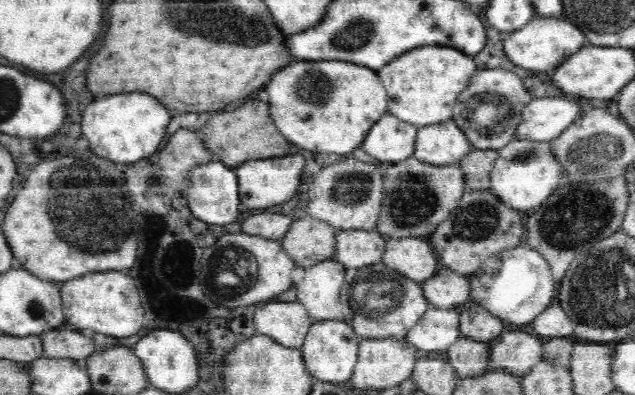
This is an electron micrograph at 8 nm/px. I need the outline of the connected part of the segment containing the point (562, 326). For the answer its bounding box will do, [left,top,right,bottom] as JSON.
[533,301,574,340]

